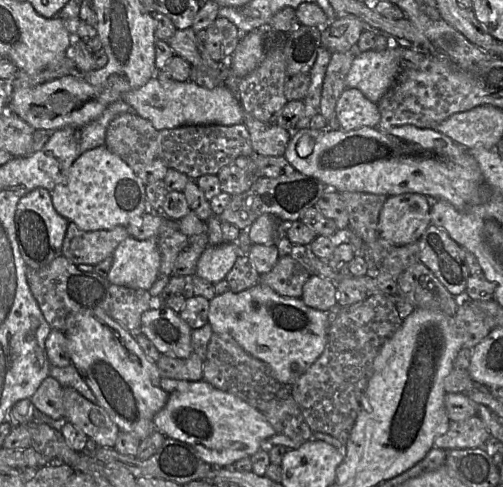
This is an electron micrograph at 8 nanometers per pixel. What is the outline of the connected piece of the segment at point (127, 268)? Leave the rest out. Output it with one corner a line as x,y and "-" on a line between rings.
128,236
115,249
111,269
107,275
110,284
149,290
160,276
160,252
157,239
138,240

